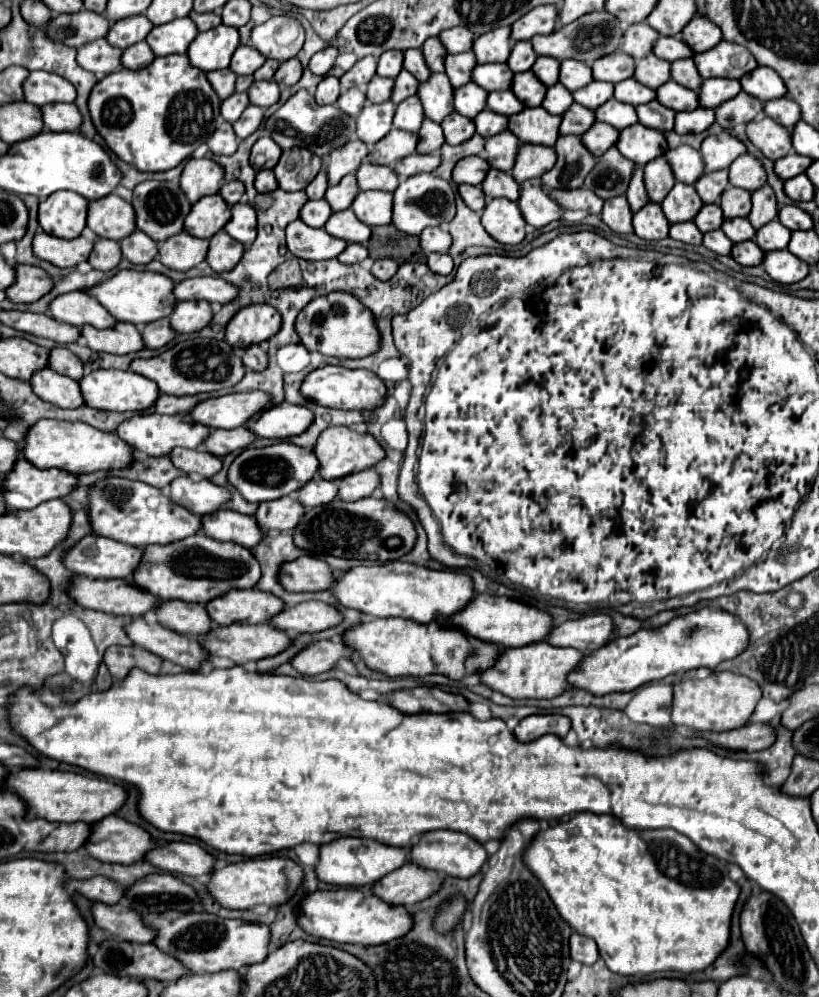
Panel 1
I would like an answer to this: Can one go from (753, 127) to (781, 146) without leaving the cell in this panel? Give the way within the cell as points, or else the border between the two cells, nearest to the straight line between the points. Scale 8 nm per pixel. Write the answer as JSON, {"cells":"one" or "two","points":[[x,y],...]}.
{"cells":"one","points":[[778,134]]}

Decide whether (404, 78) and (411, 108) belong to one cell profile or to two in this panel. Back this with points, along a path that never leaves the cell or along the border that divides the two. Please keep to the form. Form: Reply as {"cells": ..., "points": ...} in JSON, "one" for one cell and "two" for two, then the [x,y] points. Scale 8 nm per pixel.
{"cells":"two","points":[[397,106],[399,105],[399,103],[402,103],[405,99],[408,99],[410,96],[417,94]]}

